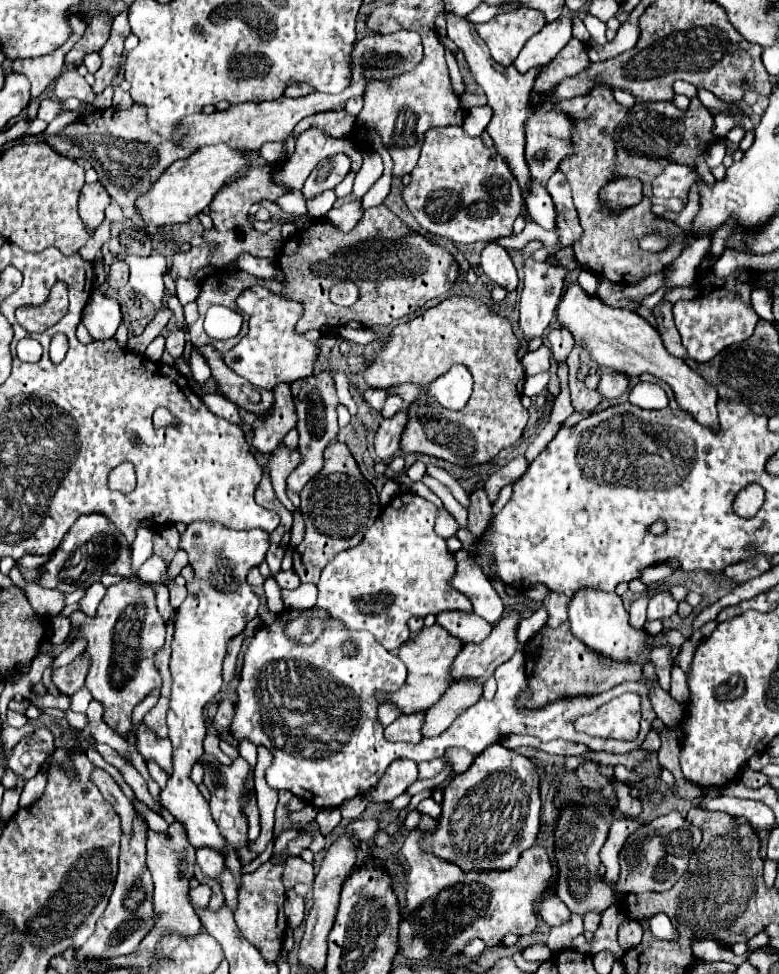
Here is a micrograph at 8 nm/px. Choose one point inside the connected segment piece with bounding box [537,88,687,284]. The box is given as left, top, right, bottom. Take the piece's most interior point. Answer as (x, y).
(609, 246)

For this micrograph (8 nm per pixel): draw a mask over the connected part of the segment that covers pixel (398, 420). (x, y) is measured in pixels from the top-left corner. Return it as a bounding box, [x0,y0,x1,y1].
[375,412,407,460]

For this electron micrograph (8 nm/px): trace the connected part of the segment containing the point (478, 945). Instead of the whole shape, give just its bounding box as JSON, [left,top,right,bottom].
[463,939,486,958]

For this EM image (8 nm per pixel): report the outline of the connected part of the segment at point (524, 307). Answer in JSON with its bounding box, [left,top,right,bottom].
[519,256,576,338]

